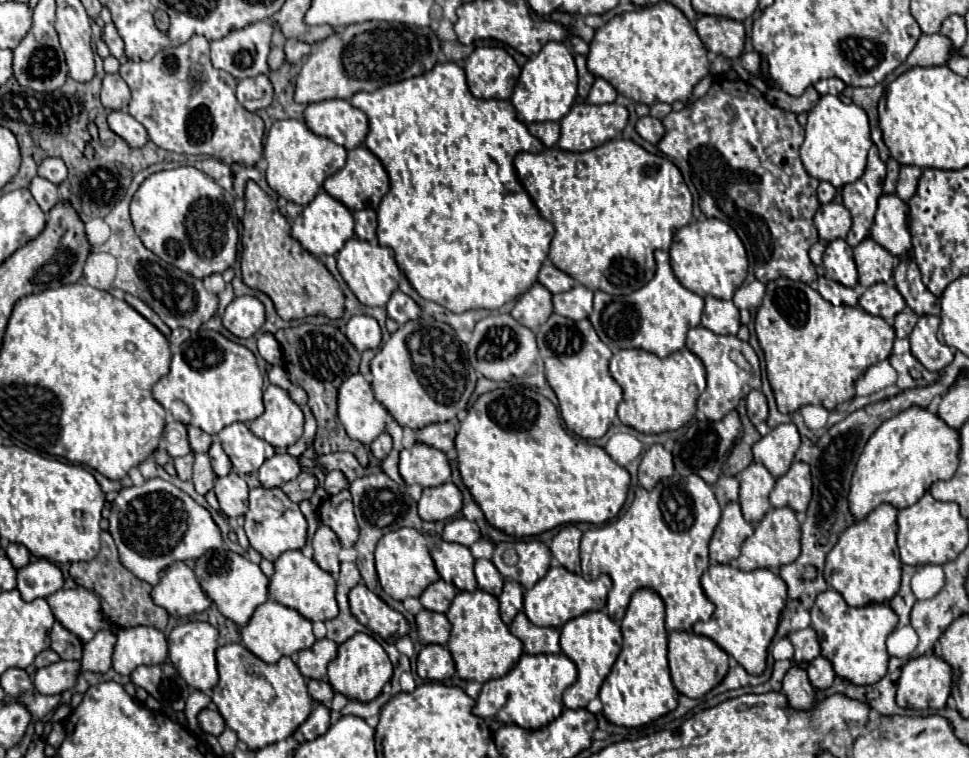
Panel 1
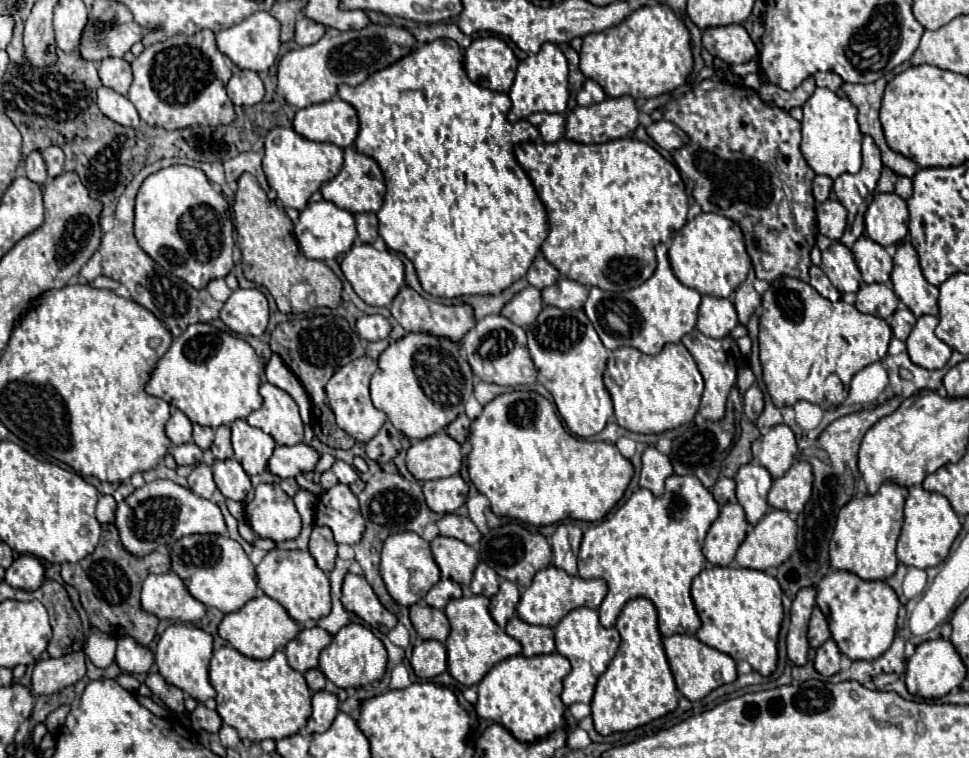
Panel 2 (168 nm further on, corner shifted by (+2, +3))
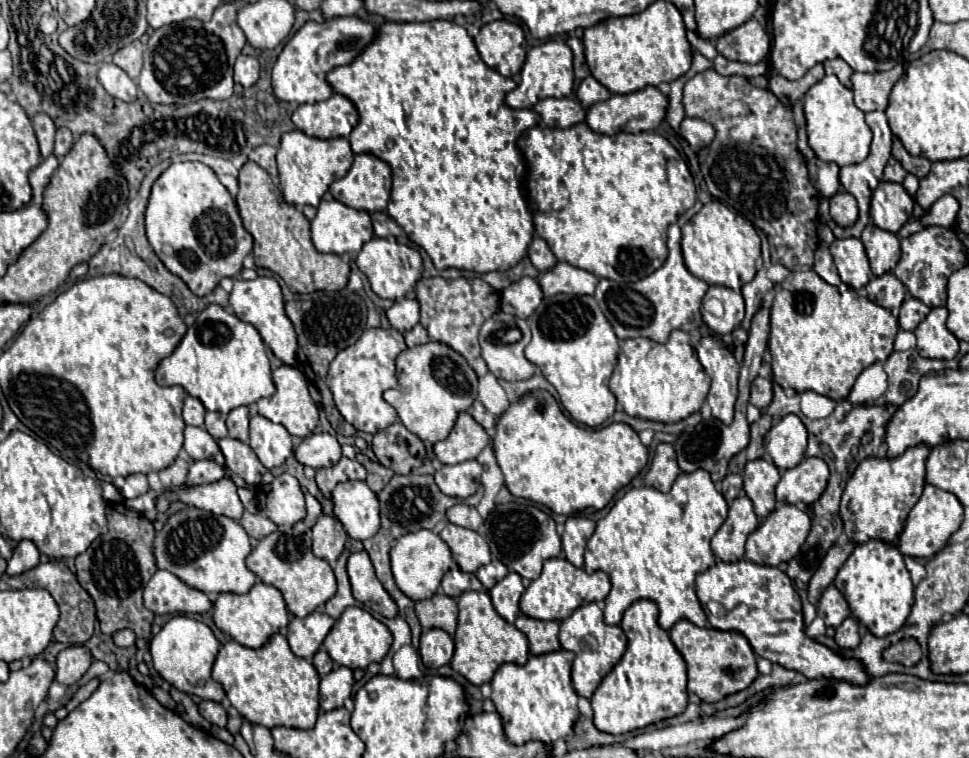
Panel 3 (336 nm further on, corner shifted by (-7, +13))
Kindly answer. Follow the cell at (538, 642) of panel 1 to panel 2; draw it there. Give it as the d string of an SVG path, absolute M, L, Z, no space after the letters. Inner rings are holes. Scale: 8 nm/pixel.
M514 616L508 626L506 632L516 638L522 648L524 648L524 656L538 656L538 654L550 654L554 652L554 632L548 626L532 626L524 620L520 620L518 616Z

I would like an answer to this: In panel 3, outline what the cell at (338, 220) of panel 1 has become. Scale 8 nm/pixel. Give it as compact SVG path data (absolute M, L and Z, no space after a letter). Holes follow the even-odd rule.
M323 200L311 222L311 236L319 252L341 256L345 252L359 252L375 234L369 212L353 210L337 200Z

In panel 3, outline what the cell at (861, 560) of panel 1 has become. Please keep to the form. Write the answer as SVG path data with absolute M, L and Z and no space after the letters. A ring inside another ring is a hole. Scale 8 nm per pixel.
M917 444L907 448L899 456L871 456L857 466L841 498L841 518L847 538L853 538L853 542L857 544L871 538L881 538L889 542L897 540L897 534L905 524L909 510L915 506L925 486L925 460L929 452L931 448L927 444Z

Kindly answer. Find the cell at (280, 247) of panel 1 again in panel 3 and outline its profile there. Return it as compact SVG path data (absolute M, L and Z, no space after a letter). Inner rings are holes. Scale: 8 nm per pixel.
M247 162L239 170L239 194L235 196L243 226L255 238L253 256L259 268L267 268L281 276L293 292L329 290L337 292L347 286L349 264L337 254L321 254L313 248L309 220L299 208L287 204L281 190L271 182L271 176L255 162Z

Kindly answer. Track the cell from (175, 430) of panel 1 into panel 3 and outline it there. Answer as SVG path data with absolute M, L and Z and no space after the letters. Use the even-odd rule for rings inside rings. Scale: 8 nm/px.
M187 396L185 398L185 406L183 406L185 424L203 426L203 418L205 418L205 406L201 404L201 400L197 400L193 396Z

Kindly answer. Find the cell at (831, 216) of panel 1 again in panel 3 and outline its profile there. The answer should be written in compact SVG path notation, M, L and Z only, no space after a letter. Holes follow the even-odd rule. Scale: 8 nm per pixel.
M847 192L835 194L831 198L831 218L843 228L853 226L857 222L857 218L859 218L857 200L851 194L847 194Z

